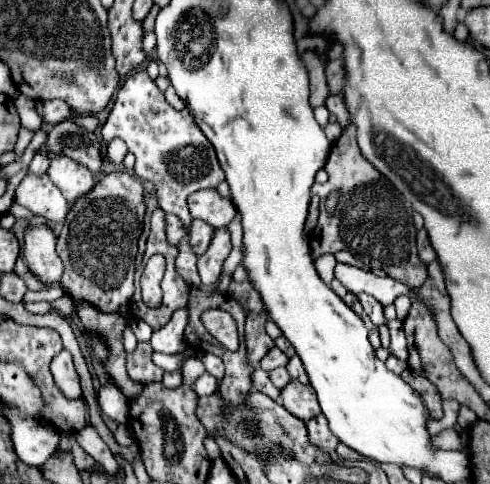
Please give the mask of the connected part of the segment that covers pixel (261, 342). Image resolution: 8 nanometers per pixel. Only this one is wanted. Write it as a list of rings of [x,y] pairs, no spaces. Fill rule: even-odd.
[[[263,309],[261,313],[247,313],[247,325],[245,325],[245,335],[247,335],[247,353],[249,353],[249,363],[259,363],[263,355],[275,347],[273,339],[265,333],[265,323],[269,319],[269,313]]]

